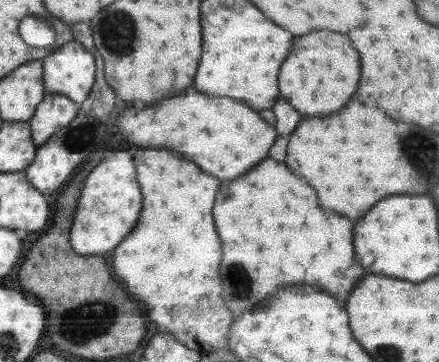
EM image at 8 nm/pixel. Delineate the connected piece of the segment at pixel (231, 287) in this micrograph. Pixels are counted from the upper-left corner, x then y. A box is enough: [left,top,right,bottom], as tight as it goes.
[213,159,365,315]

